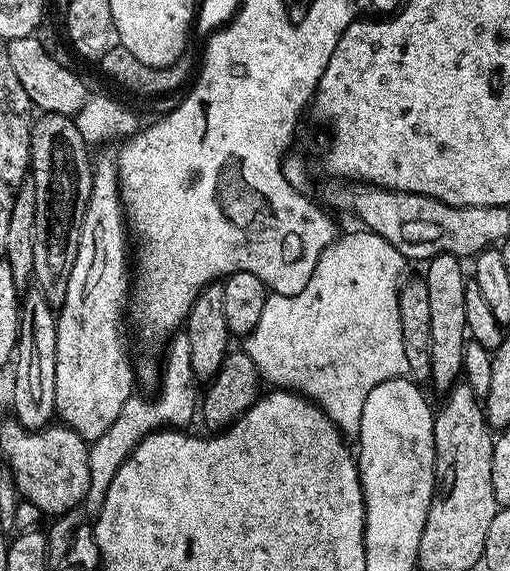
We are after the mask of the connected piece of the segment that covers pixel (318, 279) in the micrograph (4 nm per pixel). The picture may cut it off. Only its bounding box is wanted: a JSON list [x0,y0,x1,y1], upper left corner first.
[244,231,408,438]

